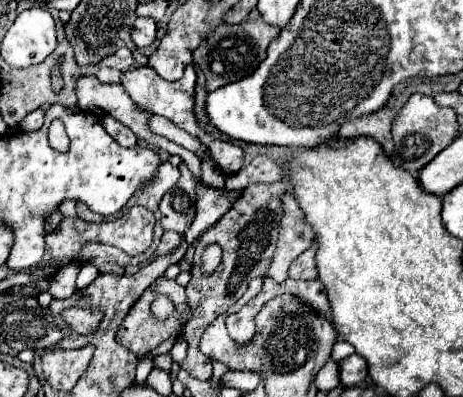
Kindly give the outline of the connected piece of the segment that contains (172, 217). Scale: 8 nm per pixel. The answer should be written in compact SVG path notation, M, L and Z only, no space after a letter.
M181 162L179 180L171 192L161 198L161 224L165 230L173 230L183 234L195 216L195 186L199 184L189 168Z

